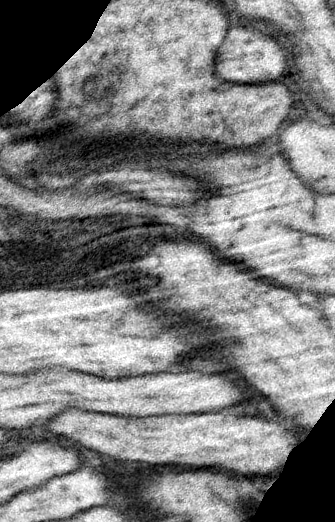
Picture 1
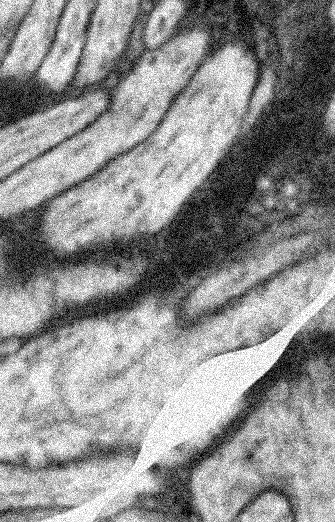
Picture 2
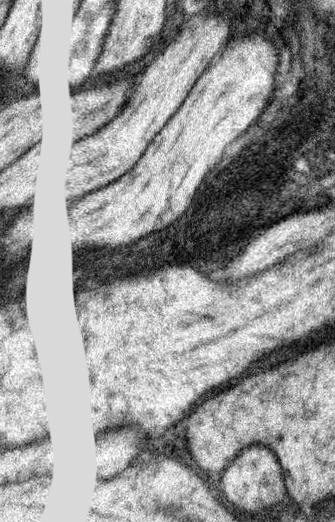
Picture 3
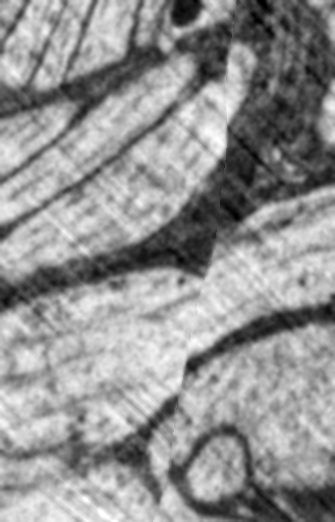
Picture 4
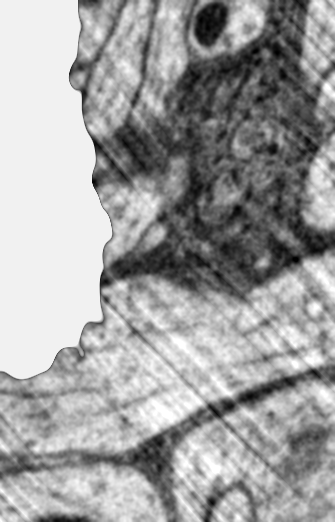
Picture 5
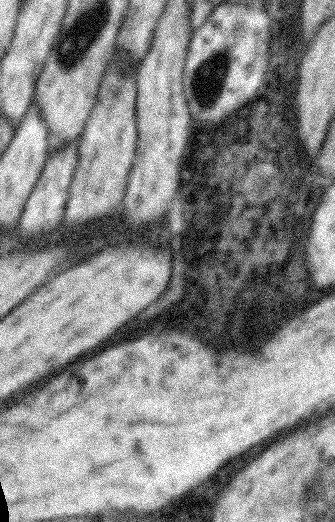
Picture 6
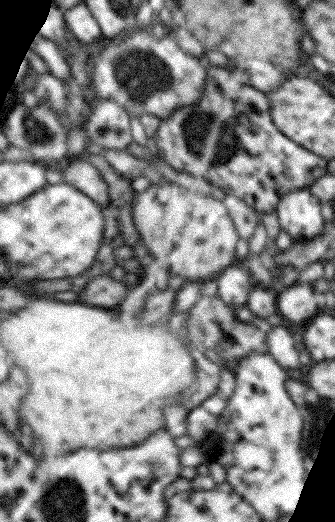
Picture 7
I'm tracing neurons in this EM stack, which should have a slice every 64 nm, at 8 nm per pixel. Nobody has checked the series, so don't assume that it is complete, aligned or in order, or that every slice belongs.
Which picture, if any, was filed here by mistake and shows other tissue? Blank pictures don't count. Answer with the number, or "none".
7

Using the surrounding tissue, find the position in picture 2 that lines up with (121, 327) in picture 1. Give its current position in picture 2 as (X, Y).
(132, 205)

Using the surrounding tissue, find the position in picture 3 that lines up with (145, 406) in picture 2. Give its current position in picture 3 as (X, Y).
(162, 374)

